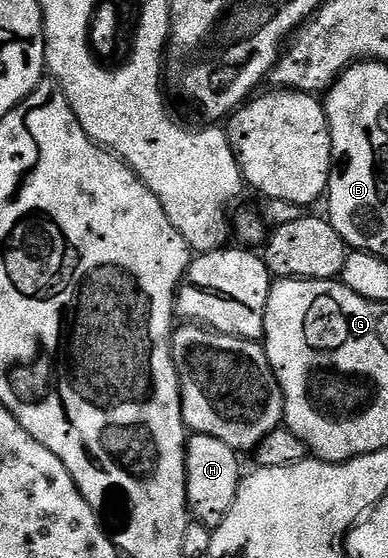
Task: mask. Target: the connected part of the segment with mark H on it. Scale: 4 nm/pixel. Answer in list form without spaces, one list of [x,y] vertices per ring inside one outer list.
[[[199,432],[186,437],[186,503],[191,517],[213,530],[236,502],[238,487],[244,475],[239,453],[228,442]]]

